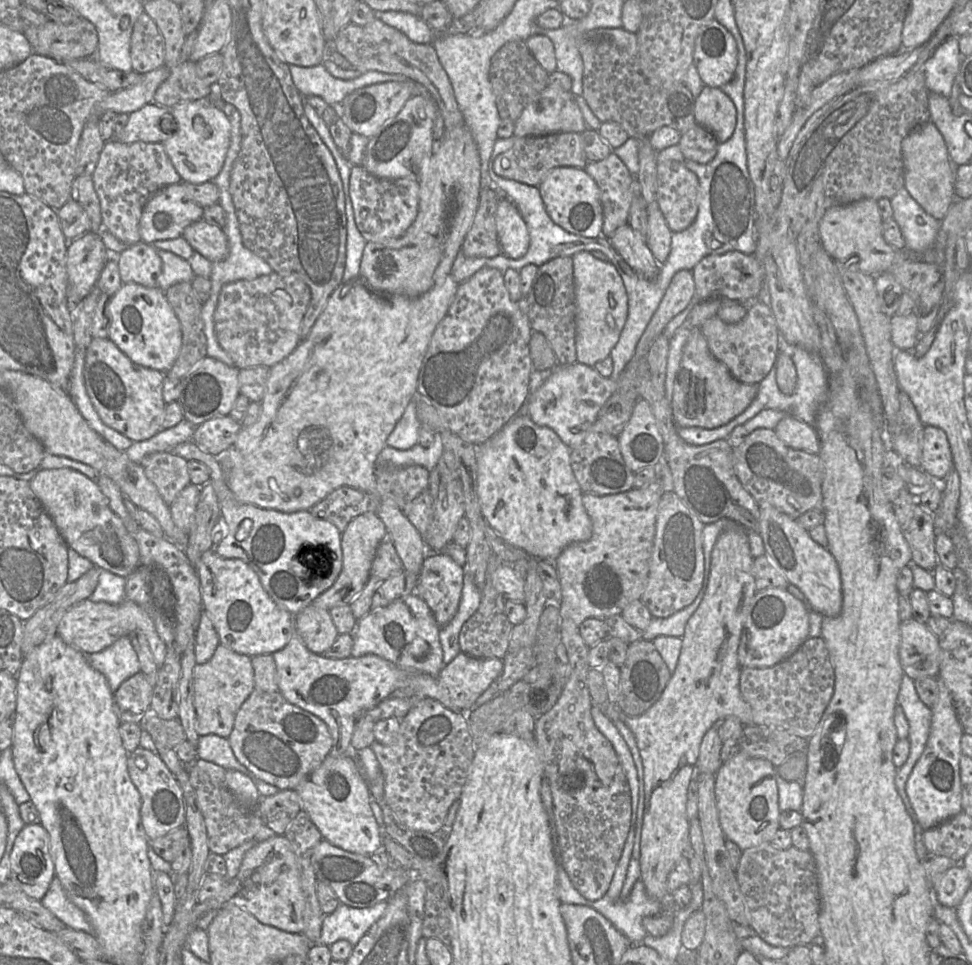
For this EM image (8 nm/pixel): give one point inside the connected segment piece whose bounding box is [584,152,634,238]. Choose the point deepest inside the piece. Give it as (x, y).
(615, 182)

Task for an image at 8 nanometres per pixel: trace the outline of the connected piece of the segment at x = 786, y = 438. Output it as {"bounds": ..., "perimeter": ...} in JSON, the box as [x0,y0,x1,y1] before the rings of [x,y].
{"bounds":[774,415,820,454],"perimeter":[[[787,415],[782,418],[774,430],[777,437],[790,448],[811,454],[818,454],[820,451],[815,427],[794,416]]]}

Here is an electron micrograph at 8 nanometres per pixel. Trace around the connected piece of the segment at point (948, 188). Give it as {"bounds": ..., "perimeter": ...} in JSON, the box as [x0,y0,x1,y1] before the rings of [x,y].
{"bounds":[902,121,955,221],"perimeter":[[[930,121],[910,132],[902,141],[904,188],[921,208],[942,221],[955,199],[954,166],[949,158],[944,138]]]}

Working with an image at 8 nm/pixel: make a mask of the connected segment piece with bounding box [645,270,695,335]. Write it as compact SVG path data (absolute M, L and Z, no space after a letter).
M680 270L672 278L663 299L645 331L663 334L667 324L691 302L695 283L689 270Z

